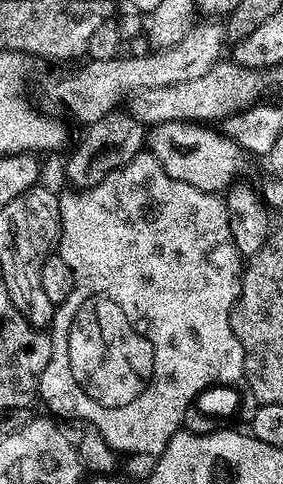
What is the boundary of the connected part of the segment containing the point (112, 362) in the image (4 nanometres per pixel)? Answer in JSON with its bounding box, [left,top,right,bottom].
[38,154,246,458]

